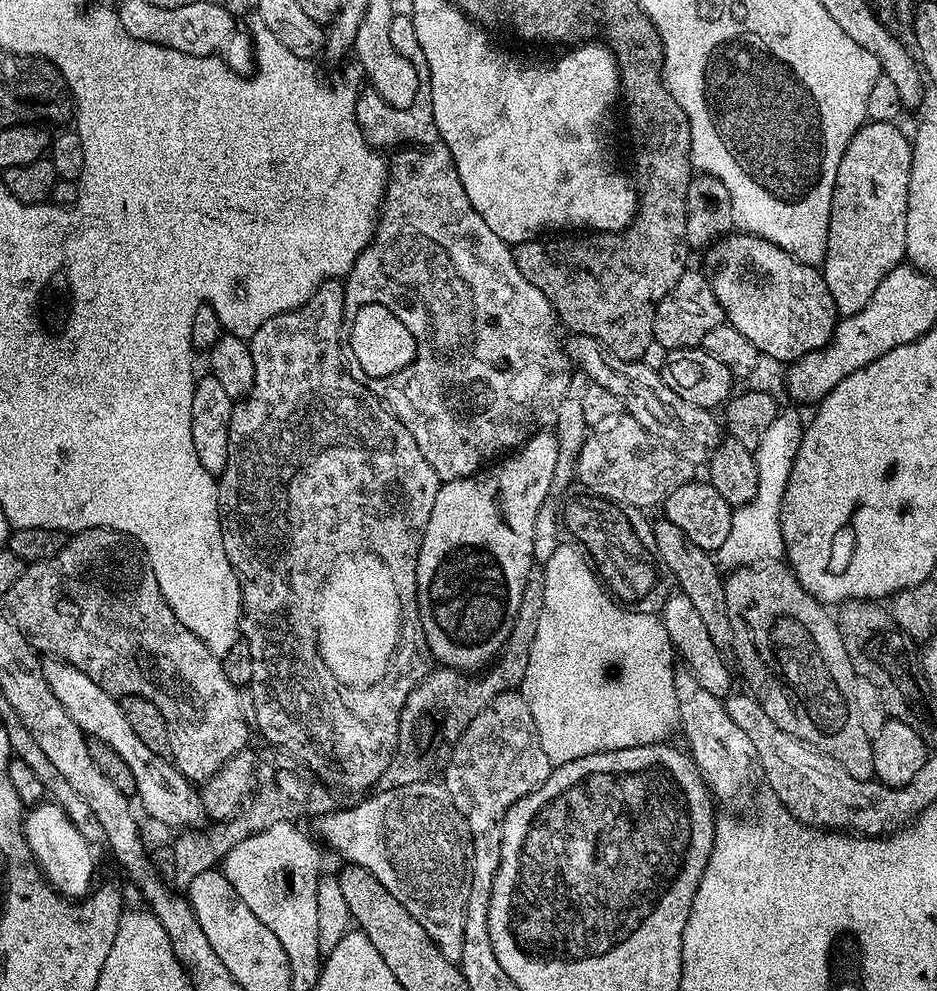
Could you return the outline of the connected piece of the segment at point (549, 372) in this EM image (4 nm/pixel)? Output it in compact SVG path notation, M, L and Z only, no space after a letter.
M398 14L394 18L394 22L390 22L390 42L394 42L394 50L402 58L406 58L410 62L410 66L414 66L414 70L418 74L418 92L416 101L408 109L395 109L394 106L388 105L386 101L377 98L371 98L371 100L360 98L356 101L356 121L362 130L362 134L373 148L383 153L385 157L390 158L388 160L388 185L384 191L384 203L380 206L376 233L373 234L371 242L366 246L366 250L362 250L362 254L358 254L358 258L372 258L372 260L376 260L376 264L382 268L384 274L392 274L392 280L404 282L406 286L416 286L418 290L414 292L414 296L418 296L418 302L422 302L424 306L428 306L432 310L430 314L426 312L426 316L430 316L430 320L426 322L428 328L420 326L420 318L424 316L424 312L420 314L418 308L416 308L416 320L398 322L406 330L404 342L406 340L408 342L412 342L412 340L430 340L432 348L428 348L428 350L432 354L428 358L430 362L416 364L416 384L418 386L412 388L412 390L404 388L404 396L402 396L402 388L400 390L392 390L392 401L387 404L387 407L392 415L396 419L401 420L406 426L406 430L410 430L414 442L418 442L418 450L422 450L422 458L426 458L426 462L430 462L430 466L434 466L434 474L438 474L441 482L445 480L461 480L467 476L476 475L489 462L495 461L497 458L503 457L505 454L519 448L535 432L551 429L555 425L562 400L570 394L571 388L568 387L572 384L574 364L566 351L565 345L563 343L559 344L556 341L558 321L555 312L553 312L550 306L550 302L544 297L542 290L536 289L535 286L530 286L530 282L526 282L526 278L522 278L522 270L518 270L518 266L512 257L513 249L509 245L500 242L495 245L497 247L496 256L492 256L491 250L486 245L476 244L483 236L486 236L486 229L482 218L478 214L478 210L474 210L474 206L470 206L470 198L466 198L466 190L462 190L462 178L458 178L458 170L454 166L454 158L450 154L442 134L438 134L438 126L434 122L434 114L432 113L426 57L422 55L422 46L418 46L418 38L414 35L414 22L411 15Z

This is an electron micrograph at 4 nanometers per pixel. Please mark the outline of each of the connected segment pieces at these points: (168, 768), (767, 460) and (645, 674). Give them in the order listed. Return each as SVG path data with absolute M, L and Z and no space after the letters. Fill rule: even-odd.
M48 658L43 661L44 677L54 690L54 698L66 706L66 714L84 731L85 736L102 738L106 746L111 746L114 751L125 760L126 766L134 773L134 786L136 787L135 799L140 800L144 812L152 820L160 824L169 824L175 830L192 830L206 820L204 804L200 801L199 791L190 783L185 776L177 770L168 756L154 754L130 730L130 722L126 722L126 714L122 714L120 701L111 696L94 678L90 678L82 670L78 670L73 664L68 664L59 658ZM193 788L193 789L192 789Z
M794 409L777 411L774 422L762 434L762 442L755 448L756 465L758 466L758 494L749 504L735 509L730 522L730 535L722 542L718 553L721 565L755 566L765 562L780 562L785 559L784 539L780 525L782 510L782 494L786 490L786 482L790 482L790 470L794 458L798 454L798 446L804 437L805 425L800 424L800 416Z
M560 542L550 560L542 564L544 577L544 593L542 594L542 615L538 618L538 631L534 633L534 646L530 646L530 662L526 665L526 678L518 689L526 706L530 706L530 714L534 718L534 726L538 730L538 742L542 742L542 750L546 750L546 758L550 758L553 766L574 762L574 758L586 758L586 754L626 750L634 746L662 744L669 739L668 735L677 731L680 723L678 706L676 705L676 678L674 667L668 661L670 645L668 635L659 615L651 616L648 610L633 610L617 602L606 591L598 579L591 563L583 551L575 543Z

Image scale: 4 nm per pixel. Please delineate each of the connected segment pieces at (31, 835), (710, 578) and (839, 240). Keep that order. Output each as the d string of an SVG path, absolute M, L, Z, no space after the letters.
M55 802L40 804L32 809L22 822L25 843L40 865L41 871L49 885L61 897L68 900L83 899L93 887L94 858L91 843L78 833L78 828L70 822L65 811Z
M660 518L652 525L654 542L658 546L660 561L664 563L665 569L670 573L671 579L676 584L679 591L686 598L690 598L690 603L694 605L694 610L698 610L698 615L702 618L702 623L706 625L706 630L710 633L710 638L714 646L721 650L732 648L732 627L730 618L726 610L726 598L724 597L724 581L721 569L717 561L702 546L694 546L674 526L674 522Z
M865 123L846 146L842 162L838 162L838 178L832 195L830 226L828 227L828 245L822 271L824 281L836 303L837 313L841 317L858 314L866 302L878 290L878 286L890 274L890 270L905 263L906 246L906 210L908 209L908 187L910 186L910 166L912 165L911 139L896 129L895 123Z

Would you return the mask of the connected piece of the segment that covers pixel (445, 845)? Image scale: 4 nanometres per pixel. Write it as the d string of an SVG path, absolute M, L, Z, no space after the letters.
M428 778L402 782L394 794L372 795L367 797L369 800L365 804L326 812L318 817L315 835L321 841L324 839L338 855L345 856L348 864L370 870L370 874L374 874L374 878L378 878L378 882L382 882L382 886L386 886L386 890L390 890L390 894L394 894L394 898L398 898L398 902L414 914L438 950L448 960L460 961L462 926L466 926L466 898L470 894L472 877L472 835L466 818L462 818L458 806L454 806L443 783L431 784Z

